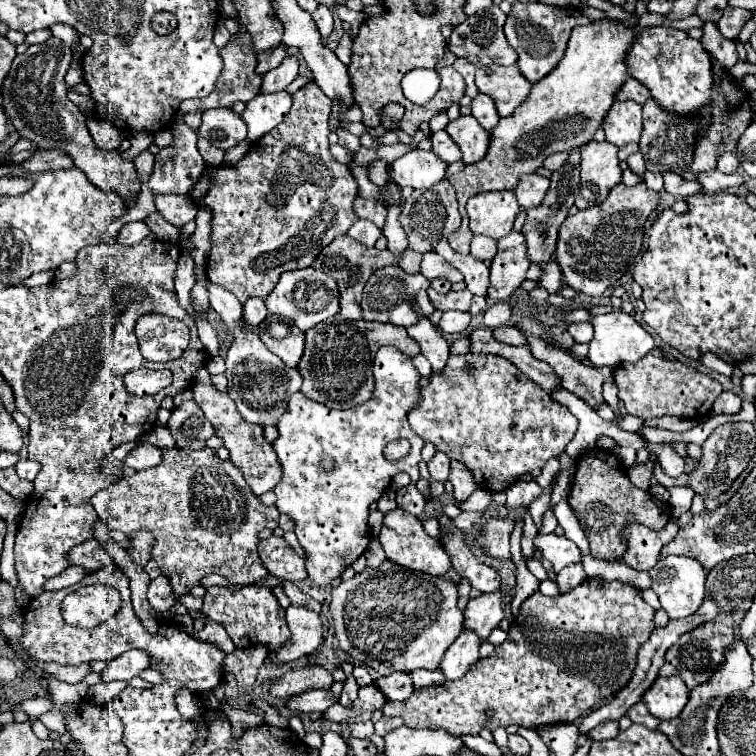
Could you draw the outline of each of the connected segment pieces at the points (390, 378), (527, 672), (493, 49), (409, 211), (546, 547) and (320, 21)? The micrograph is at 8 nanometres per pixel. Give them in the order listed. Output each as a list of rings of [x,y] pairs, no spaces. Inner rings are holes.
[[[380,347],[374,359],[374,391],[366,403],[346,411],[338,411],[322,403],[316,403],[304,397],[302,393],[294,393],[288,409],[278,421],[280,437],[274,441],[274,451],[282,465],[282,479],[274,489],[276,509],[280,513],[286,513],[294,521],[294,527],[296,527],[294,533],[306,551],[308,575],[318,585],[328,585],[340,579],[342,571],[366,551],[370,543],[370,531],[368,531],[370,503],[380,499],[380,495],[388,489],[392,477],[404,471],[410,475],[412,483],[420,479],[418,463],[422,459],[420,451],[424,447],[424,441],[420,441],[420,437],[410,429],[410,423],[408,423],[408,411],[420,399],[418,379],[420,379],[420,373],[416,373],[416,367],[412,365],[410,357],[404,357],[404,353],[400,353],[398,349]],[[404,437],[412,443],[408,457],[396,463],[386,461],[382,453],[384,447],[390,441],[404,439]]]
[[[586,579],[570,593],[558,597],[544,597],[536,591],[522,603],[520,613],[510,625],[506,641],[498,645],[490,657],[472,665],[466,677],[446,681],[444,685],[432,689],[418,689],[408,701],[386,703],[382,711],[384,715],[402,717],[408,727],[448,729],[452,735],[476,735],[482,727],[496,729],[520,725],[538,729],[552,723],[574,723],[600,701],[614,697],[630,681],[636,667],[638,649],[644,641],[648,641],[652,629],[656,629],[654,615],[656,611],[640,597],[638,587],[620,581],[608,583],[604,579]],[[486,711],[492,711],[494,715],[488,717]]]
[[[496,3],[490,9],[486,9],[484,13],[468,17],[464,23],[460,23],[452,31],[450,41],[448,41],[450,51],[456,57],[468,59],[476,67],[486,67],[486,65],[492,65],[492,63],[496,63],[496,65],[514,65],[518,57],[516,57],[516,51],[508,45],[508,41],[504,37],[504,31],[502,31],[504,21],[506,21],[506,13],[502,13]]]
[[[448,179],[440,181],[432,189],[414,191],[402,205],[400,223],[408,235],[410,249],[418,253],[434,251],[436,241],[442,237],[446,207],[456,203],[456,195]]]
[[[538,533],[534,537],[534,547],[540,549],[542,559],[550,561],[554,573],[564,569],[566,565],[582,563],[580,549],[570,539],[566,539],[566,537],[558,537],[554,533],[550,533],[550,535],[540,535]]]
[[[318,5],[314,11],[312,11],[312,19],[316,21],[316,27],[318,31],[322,33],[322,37],[328,37],[332,33],[332,11],[326,7],[326,5]]]

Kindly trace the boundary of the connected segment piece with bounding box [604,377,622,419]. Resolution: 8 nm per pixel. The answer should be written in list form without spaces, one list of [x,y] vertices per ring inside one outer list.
[[[612,377],[604,381],[604,399],[606,399],[608,405],[616,411],[616,419],[622,419],[622,415],[620,415],[620,411],[618,411],[618,389],[616,389]]]

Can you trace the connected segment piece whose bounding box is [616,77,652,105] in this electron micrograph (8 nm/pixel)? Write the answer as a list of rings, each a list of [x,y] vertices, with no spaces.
[[[628,77],[626,81],[624,81],[624,85],[620,87],[620,91],[618,91],[618,95],[616,95],[616,99],[618,101],[636,101],[638,105],[642,105],[644,101],[648,101],[652,95],[648,93],[648,89],[642,85],[642,83],[638,83],[636,79],[632,79],[632,77]]]

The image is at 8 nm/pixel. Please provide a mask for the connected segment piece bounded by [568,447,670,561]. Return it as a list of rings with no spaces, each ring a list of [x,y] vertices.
[[[598,447],[578,457],[576,475],[572,481],[572,489],[568,493],[568,505],[576,513],[590,541],[592,557],[604,561],[618,561],[626,553],[626,541],[622,537],[622,531],[626,529],[626,521],[636,521],[648,529],[658,531],[670,519],[664,517],[662,503],[648,491],[642,491],[636,485],[632,485],[620,461],[610,451]]]

